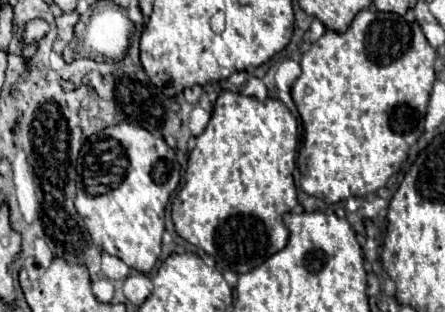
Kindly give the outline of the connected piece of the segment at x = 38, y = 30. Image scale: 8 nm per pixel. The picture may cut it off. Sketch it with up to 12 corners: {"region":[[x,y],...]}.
{"region":[[40,20],[28,22],[24,28],[26,58],[34,56],[36,38],[48,32],[48,24]]}

